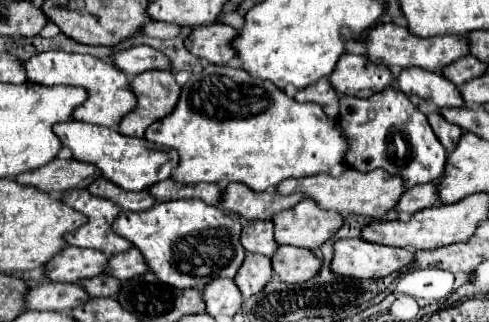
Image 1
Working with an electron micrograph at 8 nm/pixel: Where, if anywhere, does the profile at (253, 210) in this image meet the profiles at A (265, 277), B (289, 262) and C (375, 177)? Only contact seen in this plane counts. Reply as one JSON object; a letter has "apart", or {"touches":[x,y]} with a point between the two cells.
{"A":"apart","B":"apart","C":{"touches":[291,193]}}

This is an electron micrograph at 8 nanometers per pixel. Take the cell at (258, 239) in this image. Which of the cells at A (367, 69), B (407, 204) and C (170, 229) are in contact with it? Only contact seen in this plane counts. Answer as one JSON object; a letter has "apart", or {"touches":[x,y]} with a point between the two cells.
{"A":"apart","B":"apart","C":{"touches":[240,236]}}

